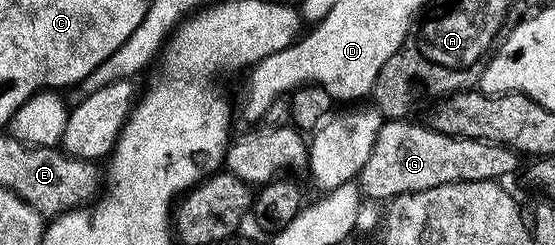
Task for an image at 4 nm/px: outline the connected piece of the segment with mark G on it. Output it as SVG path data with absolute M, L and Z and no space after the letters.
M385 120L375 145L358 176L365 198L376 201L393 200L400 195L438 188L440 185L501 180L518 167L519 152L501 143L485 143L483 139L456 138L432 130L428 125L410 123L411 120Z

